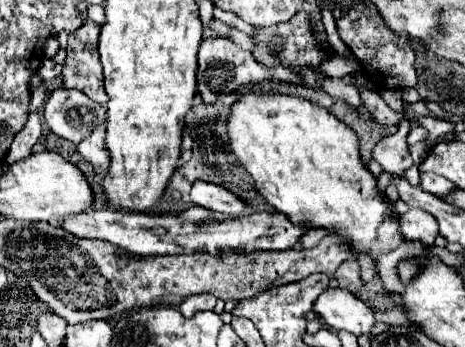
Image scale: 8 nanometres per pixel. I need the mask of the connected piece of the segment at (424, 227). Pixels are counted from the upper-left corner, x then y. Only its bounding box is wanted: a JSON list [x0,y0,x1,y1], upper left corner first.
[400,208,440,246]

